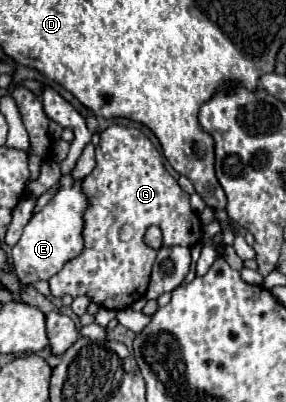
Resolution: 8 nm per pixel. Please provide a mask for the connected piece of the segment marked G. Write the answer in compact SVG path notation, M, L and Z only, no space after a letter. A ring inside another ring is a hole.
M110 126L100 134L100 144L96 146L96 166L90 176L82 180L82 192L88 198L88 206L84 212L84 252L66 262L66 266L50 278L52 296L90 296L98 306L110 310L124 310L138 298L146 294L150 282L152 262L156 258L156 250L144 244L144 234L150 226L158 226L162 230L162 246L196 246L202 238L202 222L198 214L190 206L190 194L186 194L178 182L166 172L162 164L162 156L156 146L136 128L130 126Z

